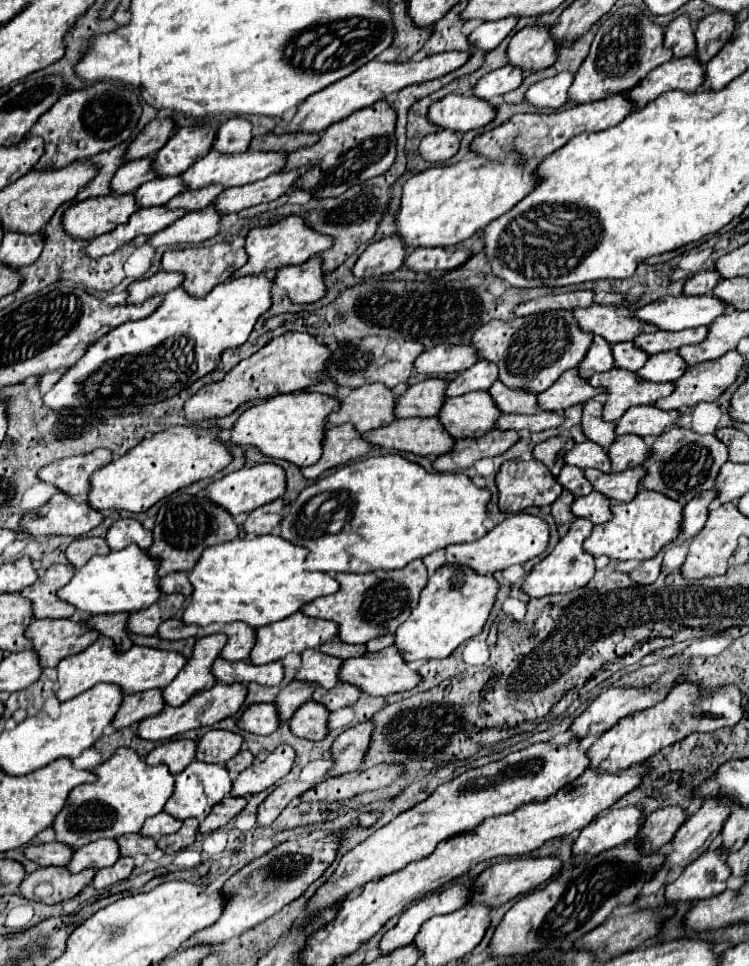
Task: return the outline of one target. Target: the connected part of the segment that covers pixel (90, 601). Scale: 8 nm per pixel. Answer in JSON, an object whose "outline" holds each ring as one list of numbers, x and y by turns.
{"outline":[[130,544,106,556,94,556,84,568,76,570,74,578,58,590,58,596,90,614,136,612,160,600,162,590,158,588,158,568,158,558,150,556,136,544]]}

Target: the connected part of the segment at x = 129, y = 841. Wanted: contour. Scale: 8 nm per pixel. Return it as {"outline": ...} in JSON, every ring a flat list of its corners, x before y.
{"outline":[[130,834,130,836,120,836,118,838,120,854,122,856,136,856,136,854,152,854,158,846,156,840,150,836,142,834]]}

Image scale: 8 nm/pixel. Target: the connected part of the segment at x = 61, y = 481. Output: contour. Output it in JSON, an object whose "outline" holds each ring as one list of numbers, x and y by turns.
{"outline":[[94,450,88,454,56,460,40,468,38,478,44,482,52,482,58,490,66,492,72,498,86,498,90,492,90,476,110,462,110,450]]}

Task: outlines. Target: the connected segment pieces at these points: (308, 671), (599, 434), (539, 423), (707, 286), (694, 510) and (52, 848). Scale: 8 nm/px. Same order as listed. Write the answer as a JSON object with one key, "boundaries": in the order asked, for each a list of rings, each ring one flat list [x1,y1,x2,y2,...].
{"boundaries":[[[318,648,302,652,302,668,296,674,296,680,316,682,322,688,334,688,338,684,338,668,342,660,318,652]],[[588,400,584,404,582,428,584,428,584,434,588,436,588,440,592,440,608,450,610,444,614,444,614,440,616,440,616,432,614,432,614,422,602,420,602,406,604,404,596,402,596,400]],[[538,412,534,416,506,416,502,414,496,422,496,428,500,430,530,430,530,432,542,432,550,428,558,428,564,424,564,414,560,412]],[[708,270,708,272,700,272,694,274,686,286,684,286,684,294,712,294,714,286,720,282,720,276,716,270]],[[714,488,702,492,702,496,696,496,694,500,690,500,684,506,684,522,682,522,682,534,676,542,684,542,688,536,696,534,698,530,704,528,706,516,708,516,708,508,714,502]],[[50,842,50,844,40,844,40,846,26,846,24,854,28,860,34,860,40,866,66,866,74,850,64,848,64,844]]]}

